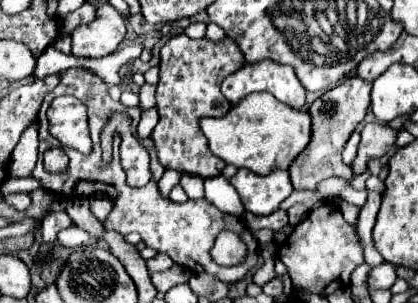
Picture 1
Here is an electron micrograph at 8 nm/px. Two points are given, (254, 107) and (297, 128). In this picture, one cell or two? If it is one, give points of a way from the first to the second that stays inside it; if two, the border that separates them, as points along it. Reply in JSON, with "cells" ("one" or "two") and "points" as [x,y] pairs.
{"cells":"one","points":[[293,127]]}

